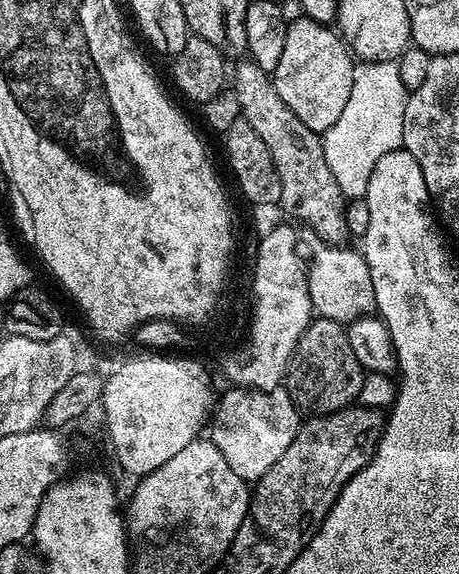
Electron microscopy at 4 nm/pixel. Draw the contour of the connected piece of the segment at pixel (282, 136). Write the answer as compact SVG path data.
M251 59L240 63L236 74L231 74L230 85L238 97L241 118L258 131L262 143L266 143L270 151L270 159L280 176L279 204L284 205L286 212L305 221L320 236L321 242L330 245L347 242L344 240L349 240L350 234L344 214L346 198L338 187L338 179L334 179L330 167L326 167L321 134L310 131L310 127L282 103L282 95L278 95L268 71Z

